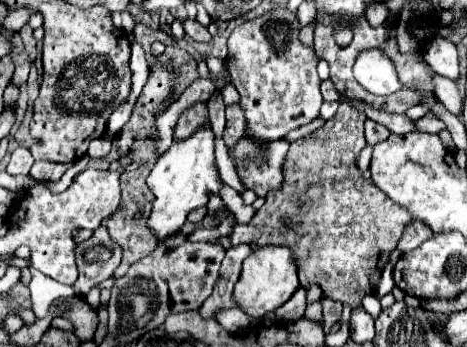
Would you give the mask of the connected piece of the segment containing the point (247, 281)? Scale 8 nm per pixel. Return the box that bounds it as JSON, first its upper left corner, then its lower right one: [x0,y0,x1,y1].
[234,245,300,319]

